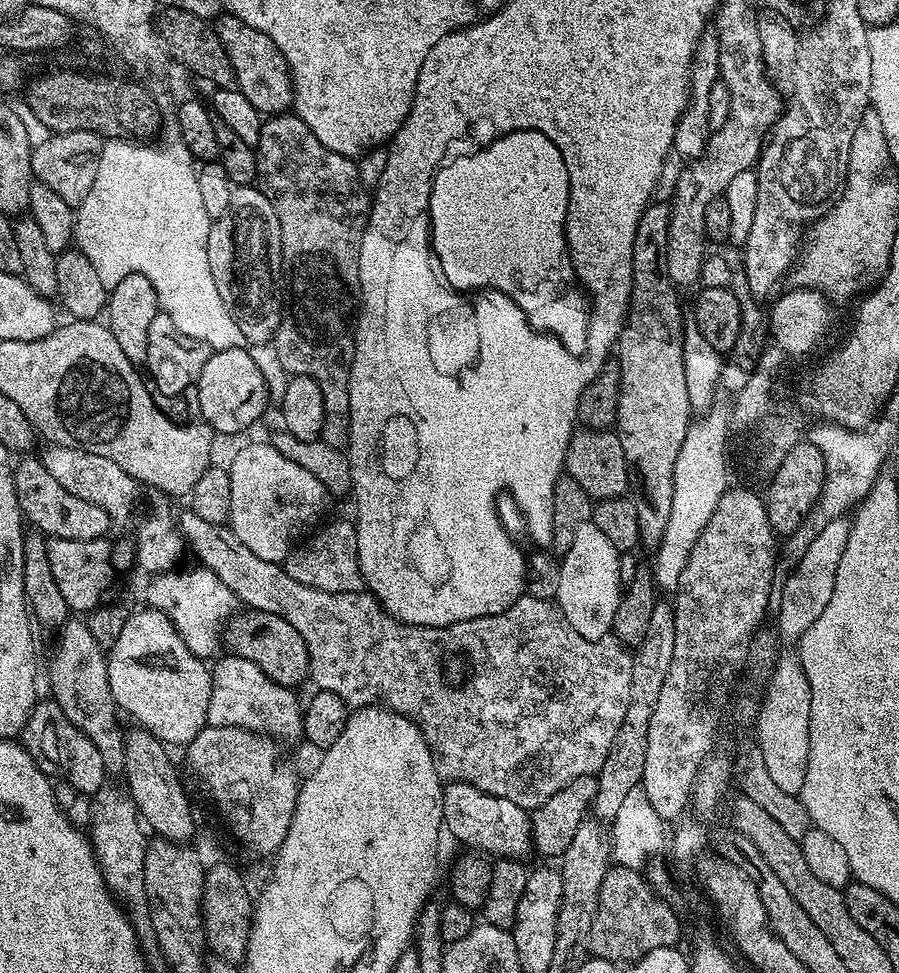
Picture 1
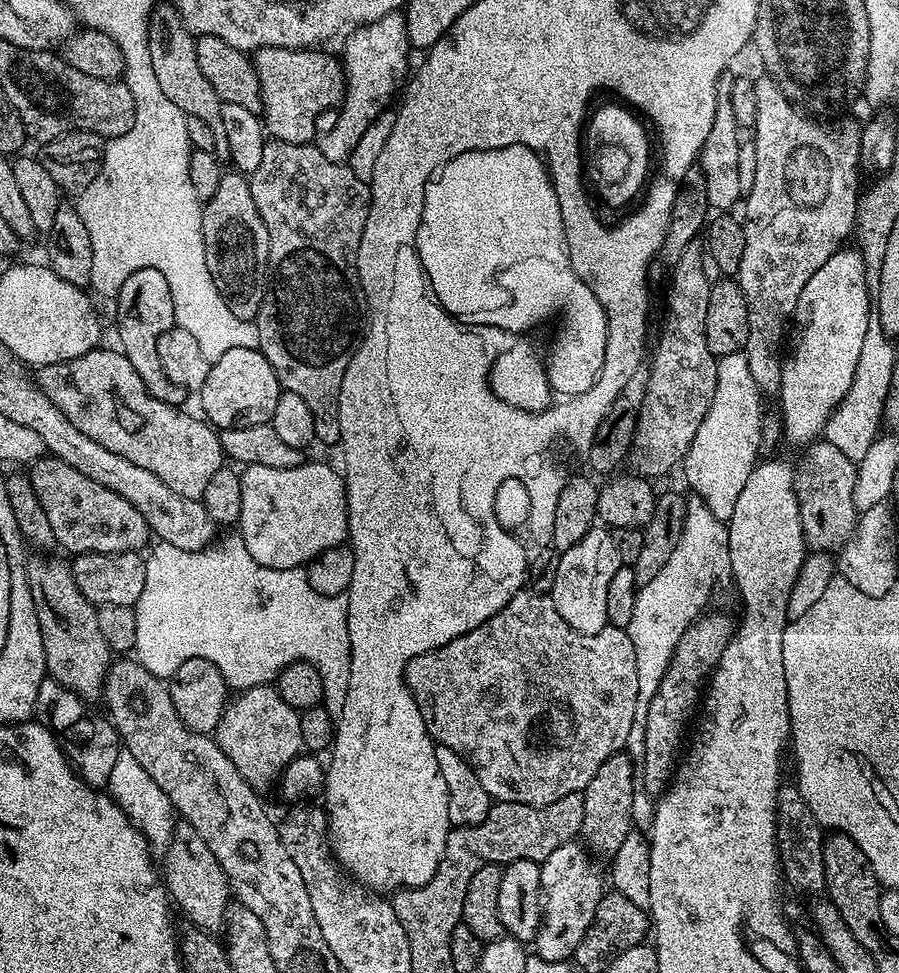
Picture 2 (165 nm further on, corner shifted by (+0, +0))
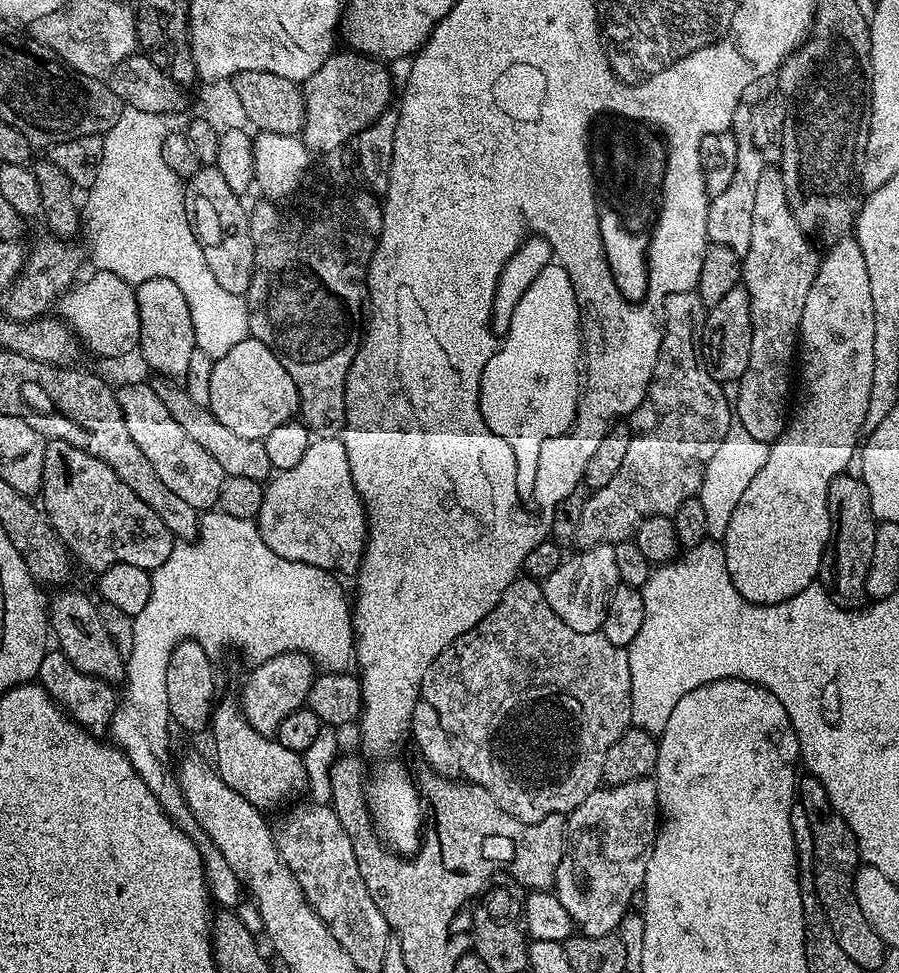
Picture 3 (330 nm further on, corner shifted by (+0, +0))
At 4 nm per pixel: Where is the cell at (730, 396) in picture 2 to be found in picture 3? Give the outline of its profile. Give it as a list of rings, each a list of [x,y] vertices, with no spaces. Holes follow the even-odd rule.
[[[734,426],[726,434],[722,446],[718,446],[718,454],[710,458],[706,466],[706,474],[702,478],[698,499],[702,502],[702,510],[706,514],[706,526],[711,539],[717,542],[723,541],[726,526],[730,526],[730,518],[738,502],[742,502],[742,494],[746,494],[750,482],[754,482],[758,470],[766,466],[768,449],[769,445],[758,442],[758,438],[748,434],[744,428]]]

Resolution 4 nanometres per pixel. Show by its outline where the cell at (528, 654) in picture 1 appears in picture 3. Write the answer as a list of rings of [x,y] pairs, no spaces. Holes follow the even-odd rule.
[[[518,578],[502,594],[498,606],[478,622],[466,634],[462,634],[426,670],[420,687],[421,697],[438,710],[438,718],[442,718],[442,730],[450,734],[450,742],[454,742],[454,750],[458,750],[458,762],[461,773],[471,783],[482,786],[494,794],[494,798],[514,818],[522,822],[538,822],[547,816],[564,816],[573,812],[579,804],[586,802],[586,798],[595,788],[601,787],[604,779],[604,763],[606,762],[606,750],[622,738],[624,731],[632,724],[632,703],[630,702],[630,662],[628,661],[627,648],[614,646],[610,638],[606,638],[603,631],[590,634],[578,634],[578,630],[570,630],[554,610],[550,610],[550,602],[546,602],[546,594],[543,587],[535,579]]]

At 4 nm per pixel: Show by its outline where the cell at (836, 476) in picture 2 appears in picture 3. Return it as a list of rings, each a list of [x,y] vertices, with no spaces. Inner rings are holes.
[[[856,474],[836,476],[828,487],[828,512],[834,529],[830,546],[825,547],[820,563],[819,583],[841,608],[856,610],[865,603],[865,584],[874,558],[877,521],[872,515],[870,490]]]

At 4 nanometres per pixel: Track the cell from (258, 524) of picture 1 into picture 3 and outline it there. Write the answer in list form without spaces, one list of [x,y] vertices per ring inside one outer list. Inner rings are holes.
[[[313,439],[298,466],[285,472],[276,472],[267,481],[262,510],[256,515],[255,524],[260,528],[263,541],[281,558],[320,567],[333,574],[359,572],[368,541],[368,517],[364,515],[364,501],[360,499],[354,478],[350,474],[350,458],[346,458],[343,439]]]

